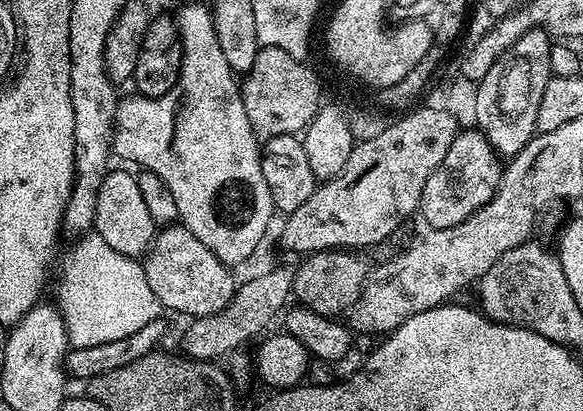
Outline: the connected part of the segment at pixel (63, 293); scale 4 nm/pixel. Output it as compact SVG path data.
M85 234L81 240L65 256L61 264L61 289L55 297L61 309L61 317L65 319L65 329L72 347L99 346L99 342L115 342L115 338L127 338L127 334L135 334L135 330L143 330L147 322L158 319L162 315L161 304L151 294L151 286L147 286L145 269L142 261L119 254L119 250L111 250L107 242L96 234Z

